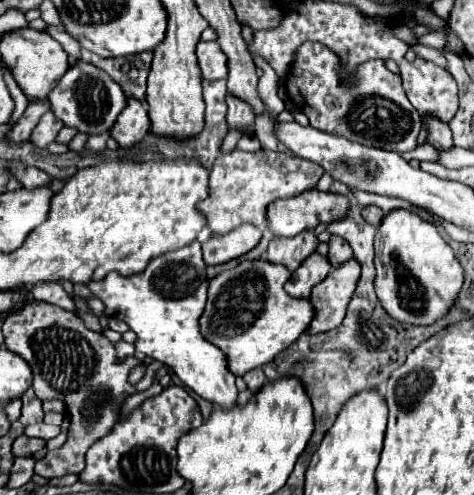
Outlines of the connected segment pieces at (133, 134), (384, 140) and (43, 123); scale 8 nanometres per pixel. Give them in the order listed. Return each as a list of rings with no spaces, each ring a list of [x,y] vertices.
[[[129,99],[123,115],[119,115],[115,127],[111,129],[111,137],[119,143],[119,147],[129,149],[147,135],[149,127],[151,123],[147,117],[147,107],[137,99]]]
[[[307,41],[297,49],[295,63],[287,79],[287,91],[297,111],[309,117],[311,127],[339,137],[347,137],[367,147],[383,147],[385,151],[405,153],[417,147],[421,117],[403,93],[401,77],[387,71],[381,59],[359,65],[359,79],[353,89],[339,85],[341,63],[331,49],[321,43]]]
[[[47,111],[41,119],[39,119],[39,123],[37,123],[37,127],[33,129],[33,133],[31,133],[31,143],[35,143],[35,147],[47,147],[49,143],[53,143],[55,141],[55,137],[57,137],[57,133],[59,133],[59,129],[63,127],[63,123],[59,123],[53,115],[51,115],[51,111]]]

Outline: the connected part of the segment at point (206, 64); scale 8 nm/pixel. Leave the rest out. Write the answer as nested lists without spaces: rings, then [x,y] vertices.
[[[201,41],[197,45],[197,59],[205,79],[227,77],[227,55],[221,51],[217,41]]]

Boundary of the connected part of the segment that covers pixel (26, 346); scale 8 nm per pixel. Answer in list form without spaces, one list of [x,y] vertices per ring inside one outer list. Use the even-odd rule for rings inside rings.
[[[33,301],[19,313],[9,315],[3,321],[3,335],[7,349],[21,355],[29,363],[33,371],[35,395],[41,401],[61,399],[69,413],[71,427],[65,445],[61,449],[47,451],[47,455],[35,463],[35,473],[45,479],[81,473],[85,469],[87,449],[111,431],[119,419],[123,401],[129,395],[151,387],[155,373],[163,367],[163,363],[153,361],[139,385],[131,385],[127,375],[135,365],[139,365],[137,357],[129,355],[123,363],[115,363],[115,345],[103,333],[89,331],[83,319],[75,313],[43,301]]]

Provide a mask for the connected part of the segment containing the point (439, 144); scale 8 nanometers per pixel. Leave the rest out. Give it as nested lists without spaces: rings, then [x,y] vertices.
[[[427,117],[425,125],[429,129],[429,143],[431,145],[435,145],[441,151],[449,151],[449,149],[455,147],[453,139],[451,139],[451,129],[445,123],[441,123],[441,121],[433,119],[433,117]]]

